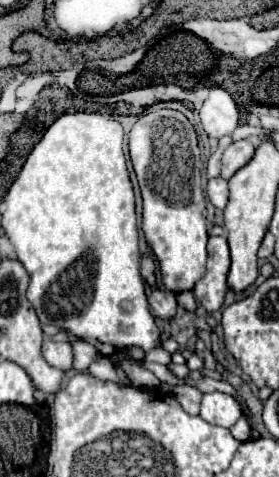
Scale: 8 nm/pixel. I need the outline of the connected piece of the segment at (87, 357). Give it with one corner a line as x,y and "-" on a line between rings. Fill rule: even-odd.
79,340
79,342
75,342
72,346
75,370
86,371
89,368
89,364
99,358
99,352
85,341

